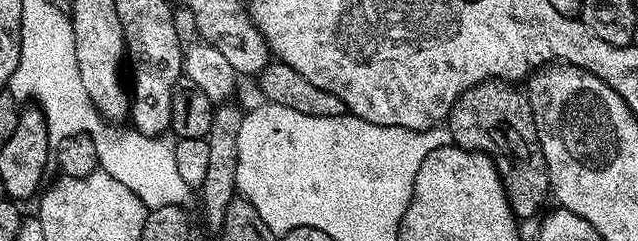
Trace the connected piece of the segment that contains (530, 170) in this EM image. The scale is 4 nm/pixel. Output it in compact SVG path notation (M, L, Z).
M496 79L480 81L475 87L463 91L463 95L454 103L447 118L447 133L452 144L460 149L485 153L493 160L514 217L536 218L542 212L541 204L545 197L547 201L551 193L549 172L543 147L539 143L529 94L524 88Z

